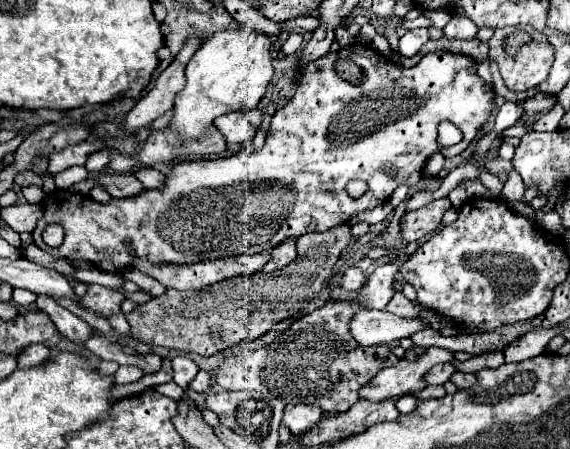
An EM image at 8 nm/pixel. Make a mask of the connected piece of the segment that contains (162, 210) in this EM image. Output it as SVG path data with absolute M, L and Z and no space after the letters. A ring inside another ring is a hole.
M364 42L350 44L338 52L330 52L316 62L310 62L302 70L302 78L296 94L288 104L272 116L266 144L256 152L238 152L230 158L180 162L166 174L164 190L148 190L136 200L112 200L110 204L98 204L90 196L74 194L68 190L54 190L44 200L44 216L34 228L34 244L50 252L56 258L84 258L104 272L122 272L132 264L130 250L140 258L154 262L200 262L226 258L236 254L258 254L272 250L286 238L298 238L306 232L326 232L334 226L350 222L358 212L372 210L392 196L398 184L414 186L420 180L428 158L434 152L442 152L446 158L466 150L474 140L478 128L488 120L494 94L478 74L478 64L472 64L468 56L452 56L448 52L430 52L422 56L414 68L402 68L382 56L376 48ZM334 60L354 60L364 72L364 86L350 86L334 72ZM442 120L454 122L464 138L458 146L440 148L436 142L436 128ZM382 164L394 164L398 176L390 178L380 172ZM350 180L364 180L368 192L360 198L352 198L346 192ZM48 224L60 224L64 228L64 242L58 248L48 248L42 234Z

